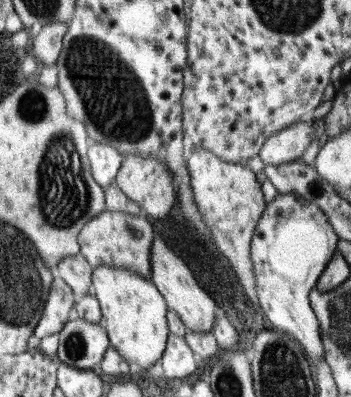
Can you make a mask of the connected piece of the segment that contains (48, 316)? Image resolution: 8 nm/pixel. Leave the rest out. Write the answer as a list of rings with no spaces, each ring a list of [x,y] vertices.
[[[54,274],[49,286],[49,296],[45,300],[43,314],[34,328],[33,335],[28,340],[28,347],[31,351],[38,350],[42,337],[60,333],[69,320],[72,305],[74,305],[72,288]]]

